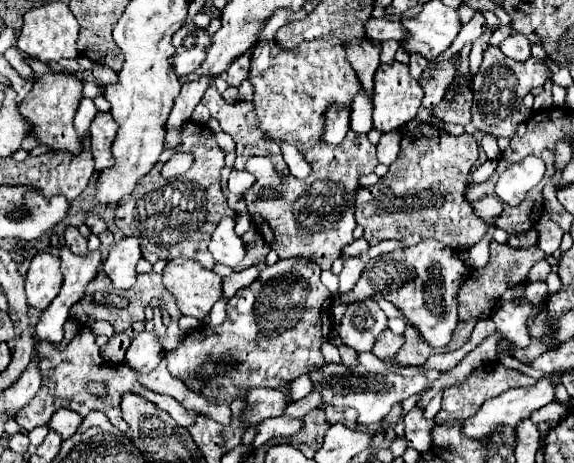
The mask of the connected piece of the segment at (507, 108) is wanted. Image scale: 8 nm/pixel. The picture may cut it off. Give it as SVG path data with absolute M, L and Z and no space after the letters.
M489 46L483 52L483 62L479 66L477 80L473 80L471 84L473 88L473 108L471 108L473 126L483 134L491 134L497 138L499 136L511 138L517 126L529 120L529 116L533 116L533 110L523 106L523 98L529 94L531 88L545 84L547 74L551 74L551 70L547 68L545 62L539 62L535 58L529 58L527 62L515 62L507 58L499 48Z

